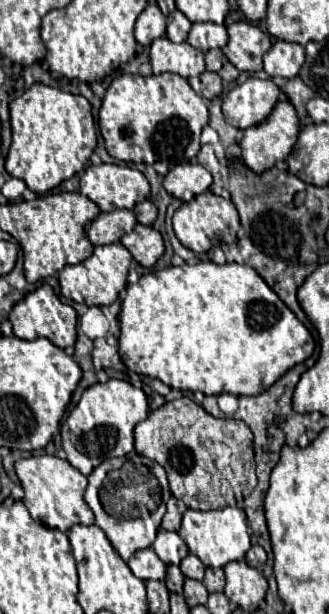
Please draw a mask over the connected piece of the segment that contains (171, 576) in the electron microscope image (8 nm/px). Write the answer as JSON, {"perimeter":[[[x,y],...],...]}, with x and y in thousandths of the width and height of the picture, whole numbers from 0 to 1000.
{"perimeter":[[[508,922],[508,941],[502,941],[502,954],[514,964],[526,967],[550,967],[556,964],[556,948],[562,948],[562,938],[556,932],[544,928],[544,922]]]}

